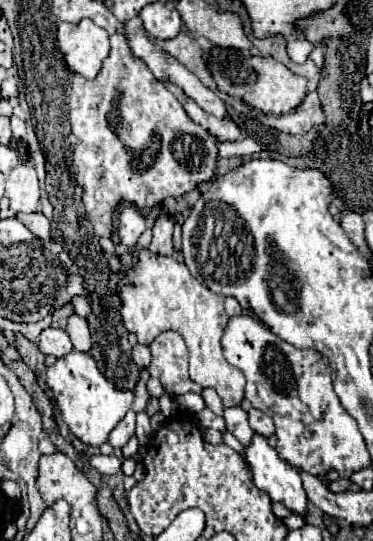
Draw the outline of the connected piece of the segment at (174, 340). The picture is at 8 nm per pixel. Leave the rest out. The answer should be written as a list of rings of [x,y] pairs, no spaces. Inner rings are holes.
[[[175,331],[161,333],[151,343],[151,355],[153,355],[153,359],[151,359],[149,375],[161,379],[165,389],[171,395],[203,391],[195,381],[191,381],[191,377],[187,373],[187,347],[179,333],[175,333]]]

